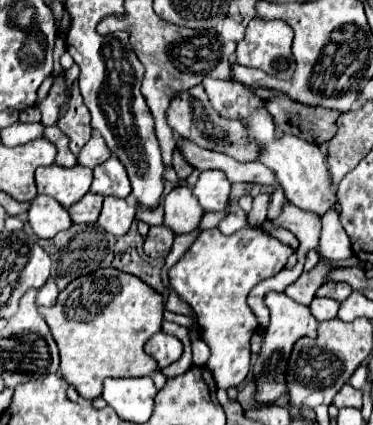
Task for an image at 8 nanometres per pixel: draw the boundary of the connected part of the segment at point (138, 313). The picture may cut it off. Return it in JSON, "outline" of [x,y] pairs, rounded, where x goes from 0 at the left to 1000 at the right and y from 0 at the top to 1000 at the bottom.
{"outline":[[[257,633],[252,642],[198,656],[172,685],[161,685],[150,718],[102,722],[102,732],[123,751],[155,812],[161,882],[214,925],[214,934],[241,944],[268,934],[284,887],[386,887],[418,873],[418,854],[386,831],[386,807],[429,779],[440,704],[359,647],[311,633]]]}

